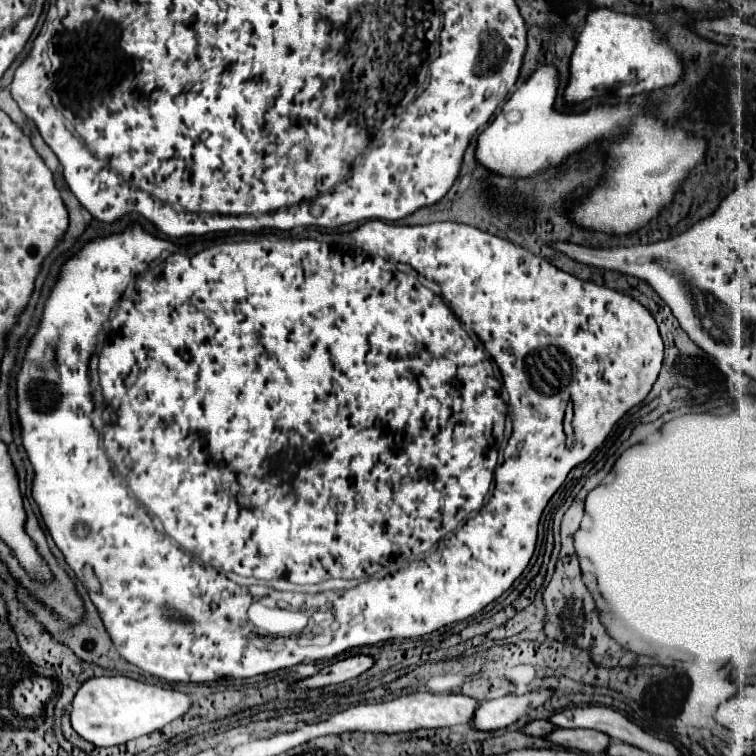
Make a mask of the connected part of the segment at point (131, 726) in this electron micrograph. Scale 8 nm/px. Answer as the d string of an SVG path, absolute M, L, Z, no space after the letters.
M92 677L76 693L70 709L72 729L96 747L114 747L162 729L190 709L188 695L128 677Z

